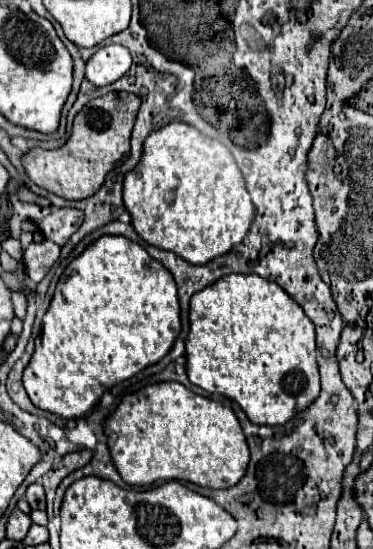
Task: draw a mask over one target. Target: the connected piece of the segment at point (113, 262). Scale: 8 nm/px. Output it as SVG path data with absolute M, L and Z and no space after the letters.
M103 235L89 245L63 271L51 305L43 317L43 331L35 353L25 367L23 385L37 409L59 415L61 419L79 419L89 413L105 391L137 375L145 367L161 361L181 333L181 307L173 275L137 243Z

